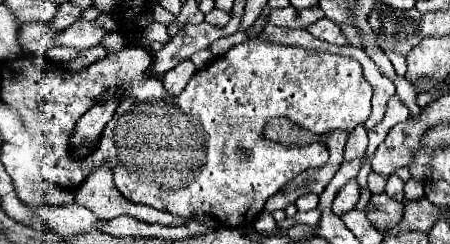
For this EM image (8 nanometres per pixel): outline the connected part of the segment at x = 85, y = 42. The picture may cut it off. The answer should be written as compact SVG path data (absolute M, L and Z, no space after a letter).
M78 19L74 25L70 25L68 29L60 31L56 35L56 43L62 45L62 47L90 49L90 47L98 45L106 35L108 35L108 31L104 31L102 27L98 27L94 21Z

